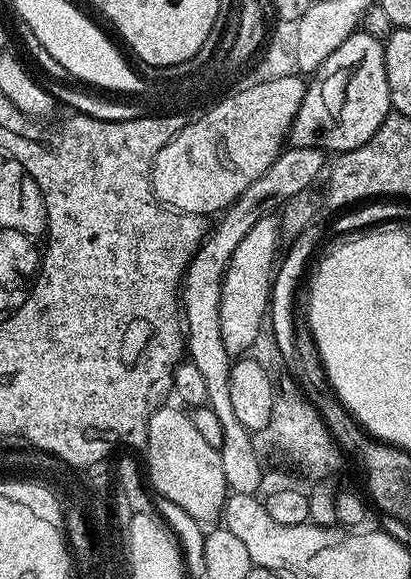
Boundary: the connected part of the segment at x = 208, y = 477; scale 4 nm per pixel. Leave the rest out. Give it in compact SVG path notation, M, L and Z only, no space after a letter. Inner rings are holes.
M170 408L157 409L150 415L148 435L144 442L144 469L149 484L157 496L172 499L176 507L184 507L193 521L217 522L225 510L228 496L222 454L200 436L200 431L196 431L189 412Z

